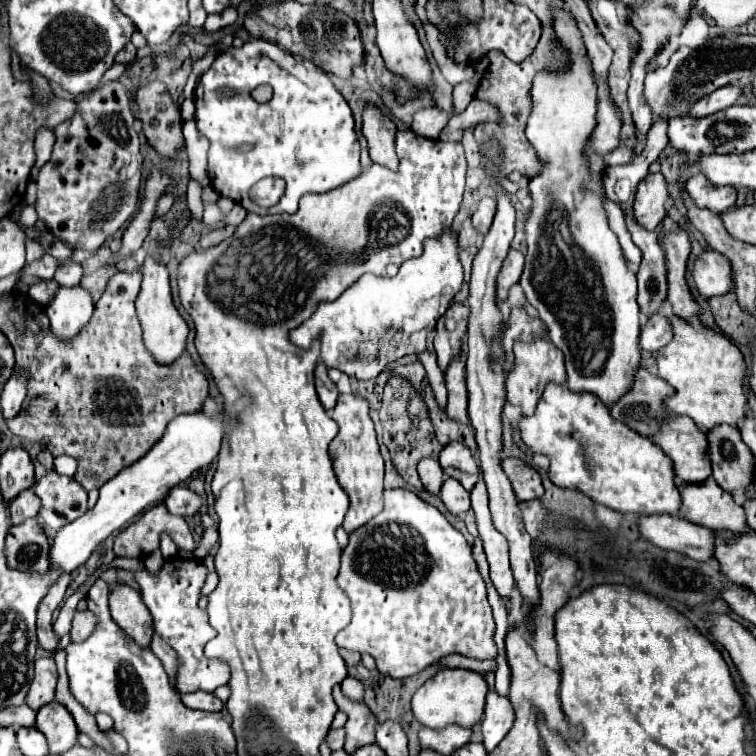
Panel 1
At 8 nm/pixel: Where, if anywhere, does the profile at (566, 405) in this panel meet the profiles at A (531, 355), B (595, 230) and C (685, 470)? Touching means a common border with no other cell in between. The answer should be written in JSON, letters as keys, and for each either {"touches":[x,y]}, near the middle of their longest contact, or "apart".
{"A":{"touches":[541,396]},"B":{"touches":[587,391]},"C":{"touches":[668,456]}}

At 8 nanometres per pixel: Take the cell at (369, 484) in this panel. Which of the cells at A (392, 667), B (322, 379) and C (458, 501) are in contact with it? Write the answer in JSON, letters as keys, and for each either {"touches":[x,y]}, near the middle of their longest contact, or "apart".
{"A":{"touches":[372,517]},"B":{"touches":[336,403]},"C":"apart"}

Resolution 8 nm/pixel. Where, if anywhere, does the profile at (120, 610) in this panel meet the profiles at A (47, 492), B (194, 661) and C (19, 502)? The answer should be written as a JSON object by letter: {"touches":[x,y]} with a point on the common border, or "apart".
{"A":"apart","B":{"touches":[148,610]},"C":"apart"}

